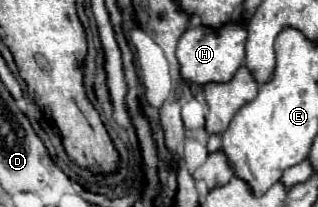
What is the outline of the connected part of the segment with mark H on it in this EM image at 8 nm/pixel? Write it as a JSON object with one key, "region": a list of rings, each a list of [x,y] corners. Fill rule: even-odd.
{"region":[[[231,21],[221,29],[213,31],[209,27],[195,27],[183,33],[177,45],[177,59],[181,65],[181,79],[189,85],[205,85],[205,83],[229,83],[237,69],[245,59],[245,41],[247,31],[239,21]]]}

